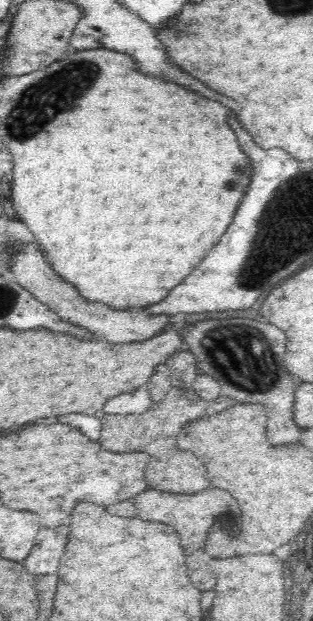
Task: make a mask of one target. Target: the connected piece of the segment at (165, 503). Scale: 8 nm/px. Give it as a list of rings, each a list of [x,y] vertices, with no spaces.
[[[208,488],[198,494],[172,494],[172,492],[145,490],[137,494],[131,501],[135,505],[136,514],[142,520],[156,520],[156,522],[172,524],[180,536],[184,536],[184,534],[194,536],[194,540],[198,540],[198,548],[204,548],[208,528],[214,524],[216,516],[220,516],[220,514],[240,516],[238,502],[228,492],[224,492],[220,488],[214,488],[214,490]]]

